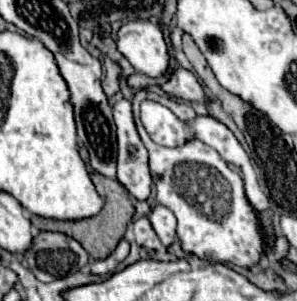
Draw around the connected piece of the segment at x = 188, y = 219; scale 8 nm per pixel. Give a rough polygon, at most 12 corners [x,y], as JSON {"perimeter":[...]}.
{"perimeter":[[137,91],[155,201],[177,217],[183,251],[253,267],[265,251],[243,179],[199,139],[161,147],[139,121],[151,99],[191,105]]}

